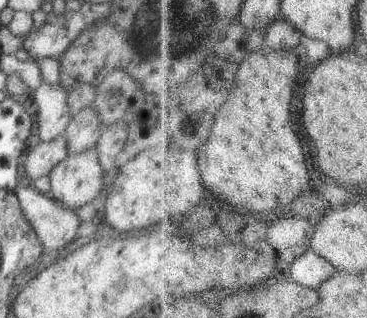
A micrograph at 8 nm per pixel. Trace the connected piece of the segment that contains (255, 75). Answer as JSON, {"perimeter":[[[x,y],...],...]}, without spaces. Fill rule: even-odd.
{"perimeter":[[[262,47],[254,55],[247,57],[237,77],[237,86],[221,113],[217,115],[217,123],[213,127],[211,139],[198,151],[200,167],[205,177],[207,188],[213,189],[217,195],[227,202],[253,213],[267,213],[269,218],[282,214],[293,205],[303,193],[309,189],[309,165],[307,155],[297,137],[283,137],[285,129],[291,129],[291,103],[295,97],[295,85],[299,79],[299,59],[301,50],[271,49]]]}

